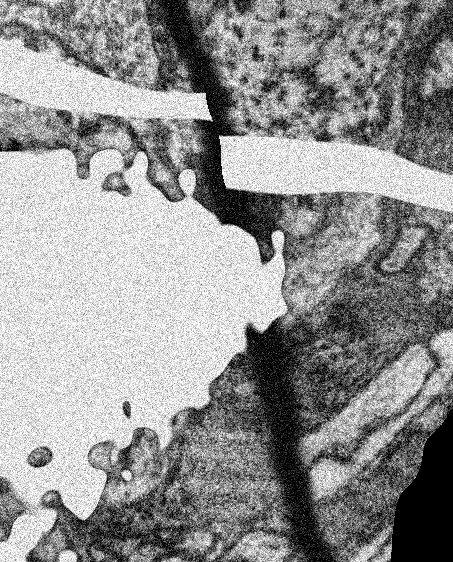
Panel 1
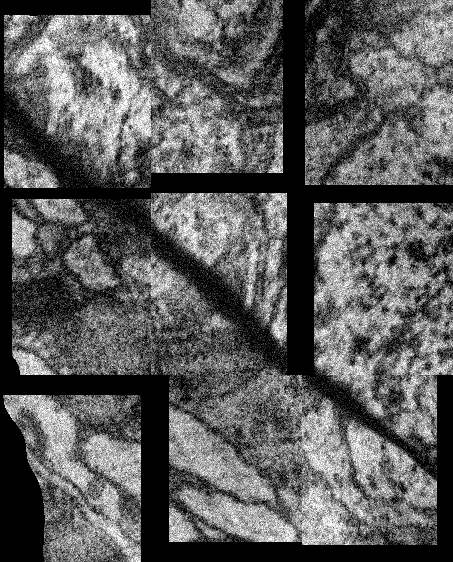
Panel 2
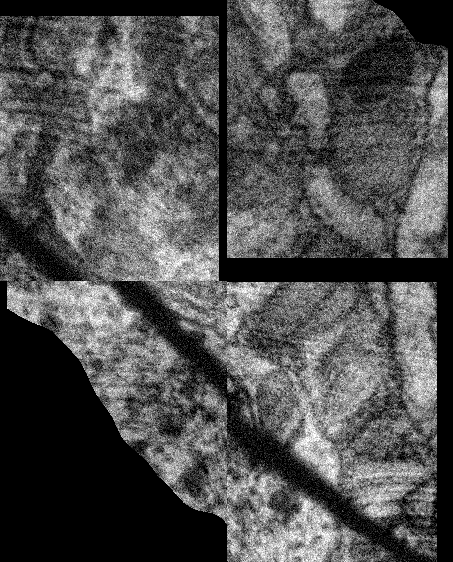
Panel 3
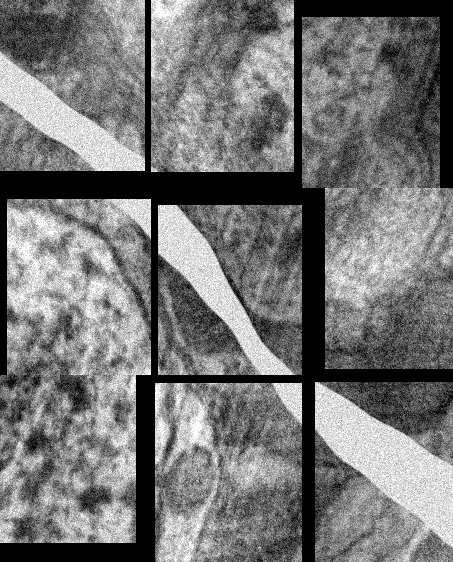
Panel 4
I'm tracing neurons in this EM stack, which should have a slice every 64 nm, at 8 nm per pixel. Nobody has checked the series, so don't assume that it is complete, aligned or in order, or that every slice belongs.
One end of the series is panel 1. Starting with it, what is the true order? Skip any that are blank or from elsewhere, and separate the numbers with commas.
1, 4, 2, 3

